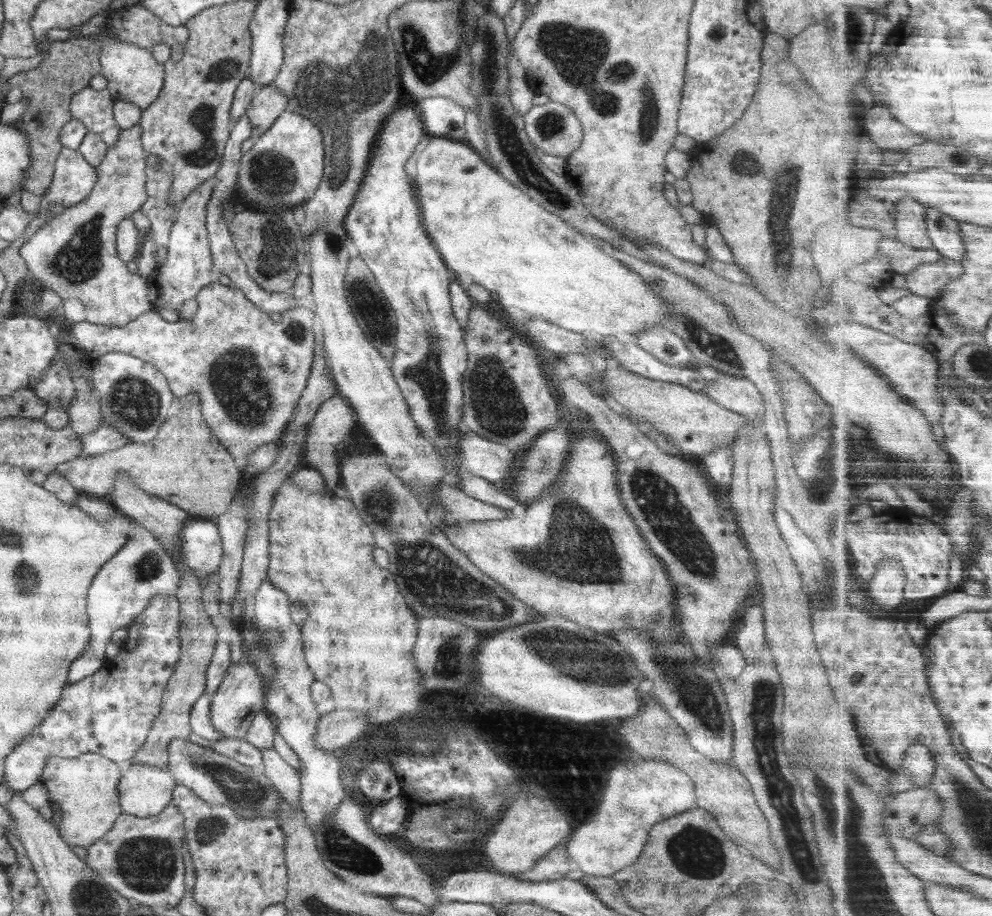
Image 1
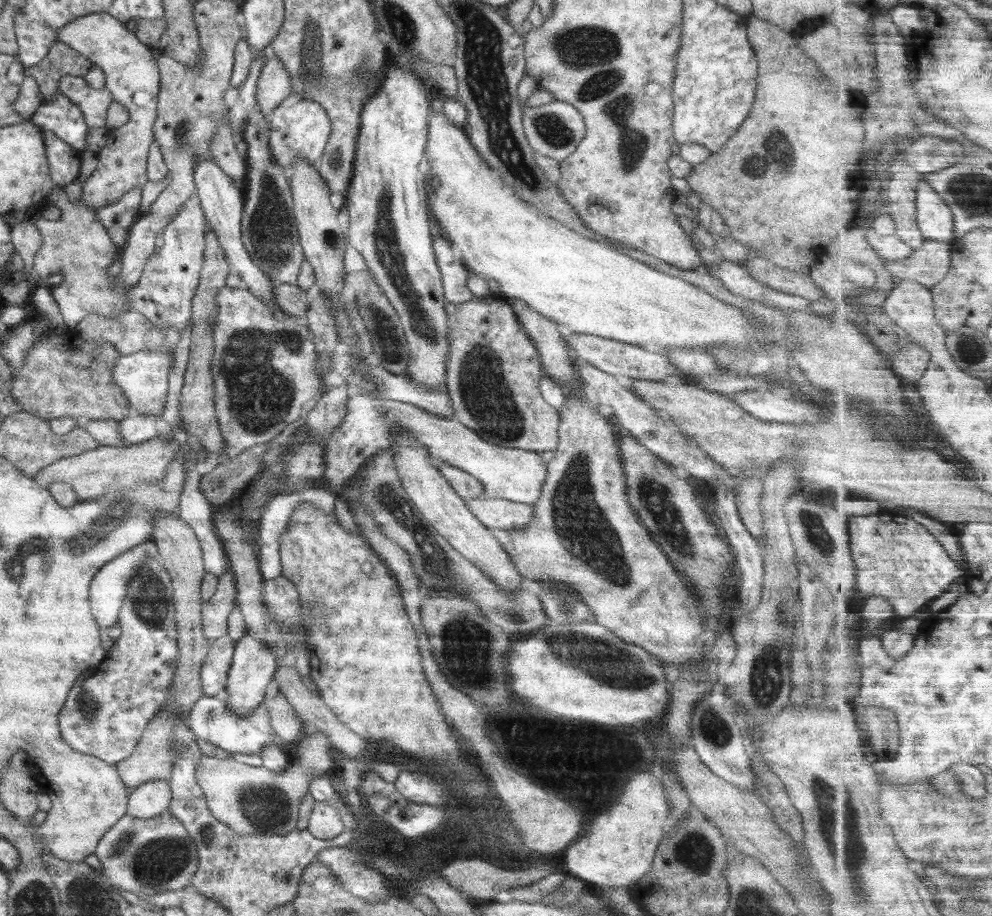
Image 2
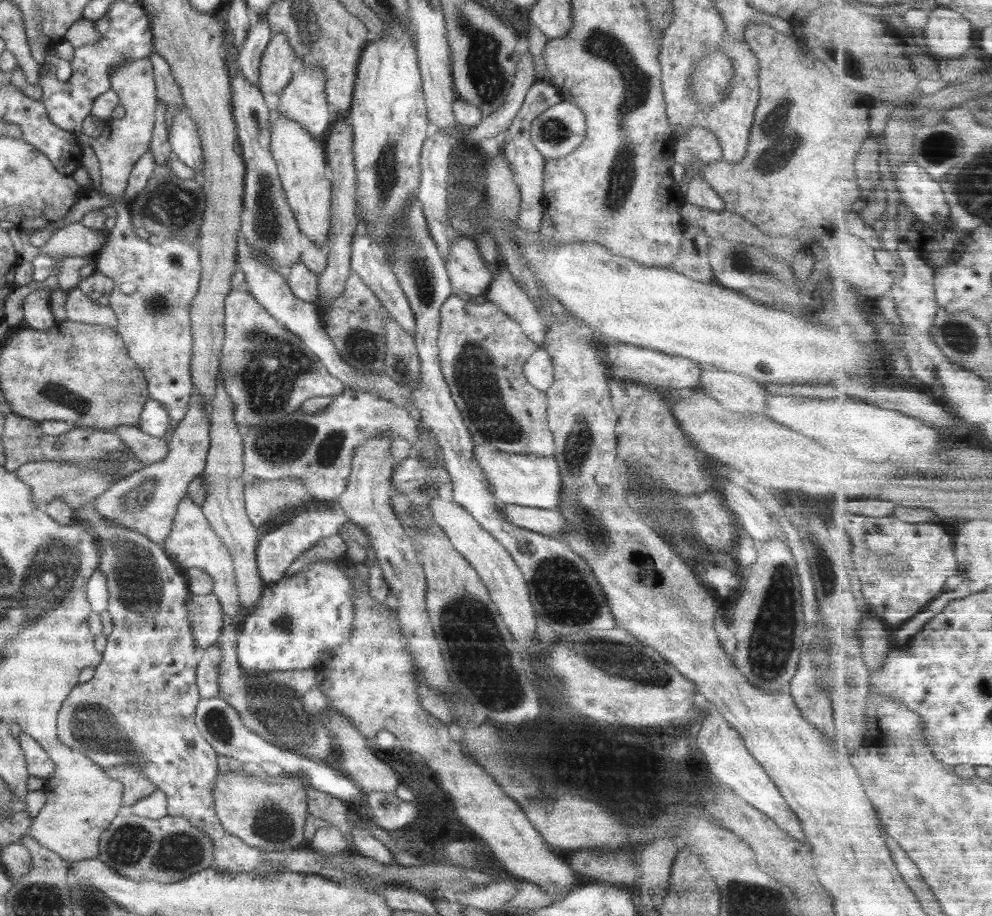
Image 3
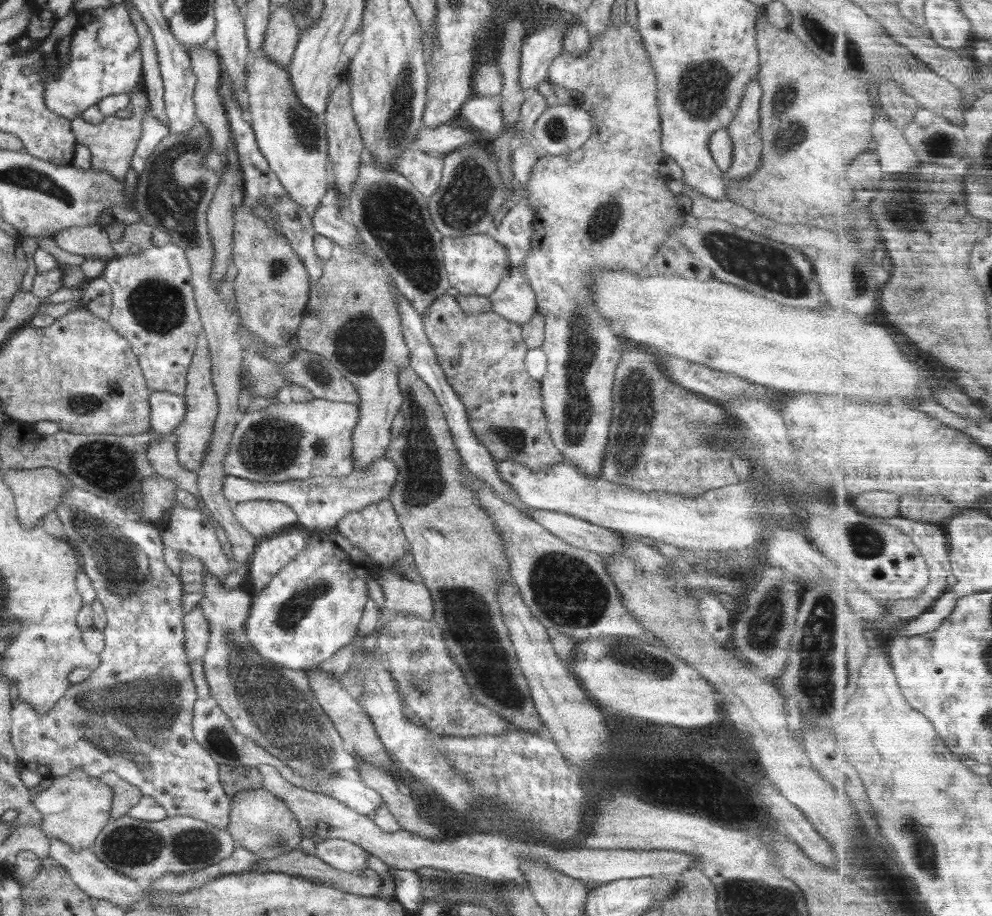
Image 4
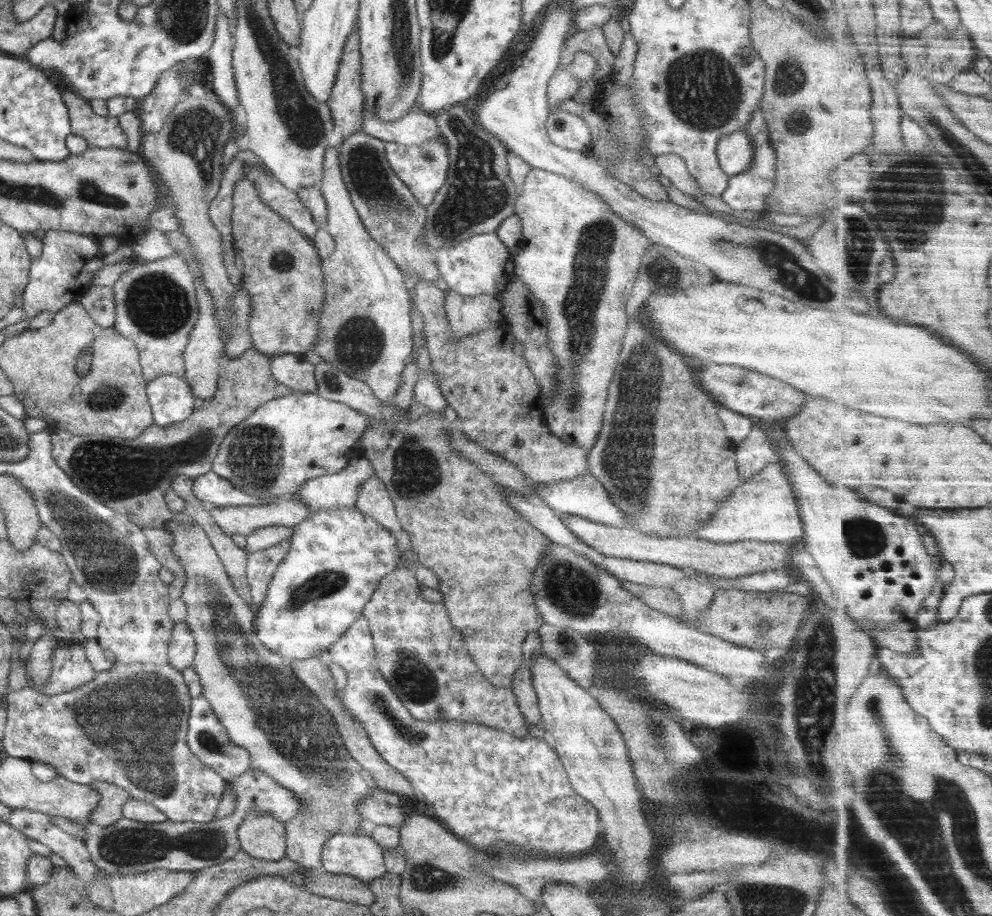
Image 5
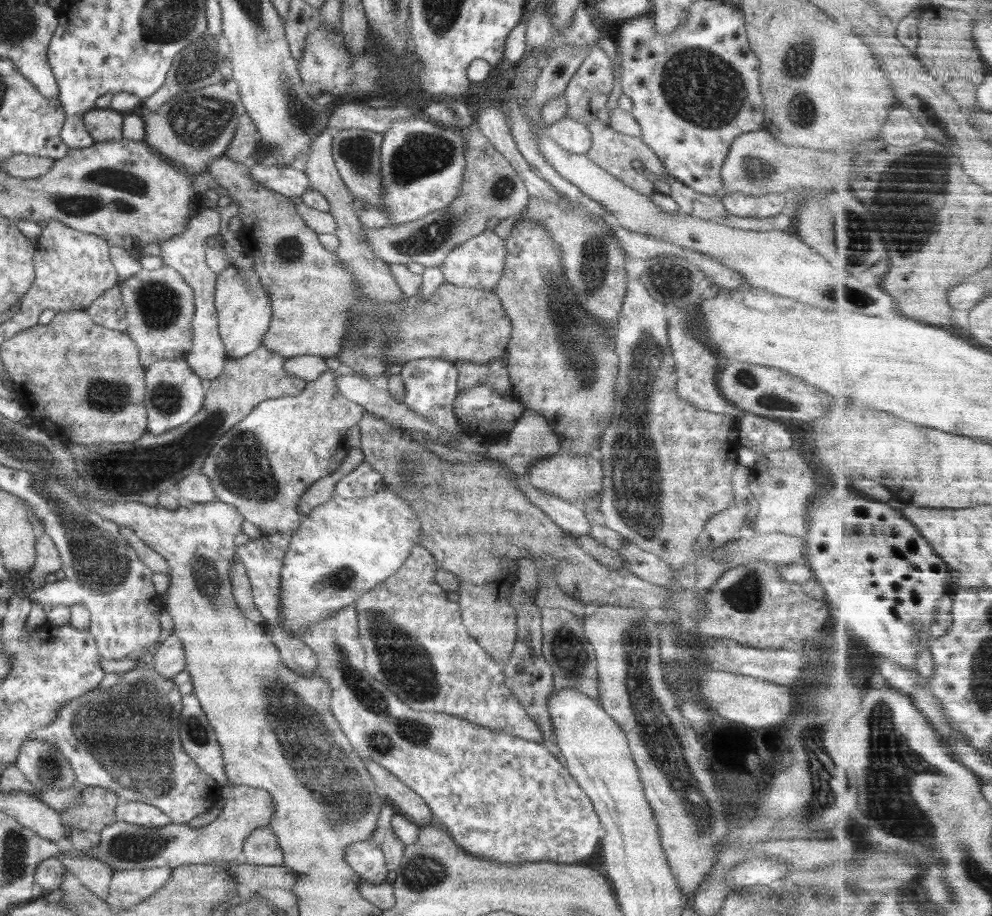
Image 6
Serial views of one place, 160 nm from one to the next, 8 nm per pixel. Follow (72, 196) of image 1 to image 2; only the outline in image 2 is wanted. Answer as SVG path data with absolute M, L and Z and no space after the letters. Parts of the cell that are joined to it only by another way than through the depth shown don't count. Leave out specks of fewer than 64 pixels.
M44 131L41 133L53 183L58 188L72 184L78 179L82 153L60 140L52 132Z

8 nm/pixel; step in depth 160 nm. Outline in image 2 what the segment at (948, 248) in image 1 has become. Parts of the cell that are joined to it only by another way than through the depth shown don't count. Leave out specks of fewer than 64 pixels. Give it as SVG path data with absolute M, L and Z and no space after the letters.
M921 182L918 191L918 222L926 239L953 243L956 240L955 214L950 205L929 182Z

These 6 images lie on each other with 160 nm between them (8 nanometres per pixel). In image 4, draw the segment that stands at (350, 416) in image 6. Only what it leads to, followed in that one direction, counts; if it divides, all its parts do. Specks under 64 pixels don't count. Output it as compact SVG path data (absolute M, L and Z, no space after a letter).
M314 398L306 402L262 404L244 411L231 434L229 451L222 464L228 475L263 483L281 483L316 476L348 476L353 467L353 430L357 425L357 404Z

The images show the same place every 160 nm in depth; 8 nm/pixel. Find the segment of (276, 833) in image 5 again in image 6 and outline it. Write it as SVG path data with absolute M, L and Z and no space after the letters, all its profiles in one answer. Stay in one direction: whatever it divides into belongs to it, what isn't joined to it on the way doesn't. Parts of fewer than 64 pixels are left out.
M270 827L255 828L242 846L245 862L262 866L280 866L284 856L276 835Z

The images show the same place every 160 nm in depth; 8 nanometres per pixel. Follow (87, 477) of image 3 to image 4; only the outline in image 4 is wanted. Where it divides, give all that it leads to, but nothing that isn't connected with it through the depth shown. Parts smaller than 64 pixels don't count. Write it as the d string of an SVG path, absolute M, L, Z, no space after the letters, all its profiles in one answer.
M42 467L20 470L3 470L3 481L12 491L17 508L17 515L23 529L30 530L40 523L41 518L61 503L65 495L65 486L71 482L55 468Z

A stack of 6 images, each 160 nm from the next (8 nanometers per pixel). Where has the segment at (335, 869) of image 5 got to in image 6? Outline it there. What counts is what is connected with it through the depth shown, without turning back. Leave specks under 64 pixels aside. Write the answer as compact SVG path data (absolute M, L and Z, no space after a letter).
M365 841L349 844L345 850L346 863L357 872L362 879L373 885L386 881L389 870L385 864L383 852L372 842Z

